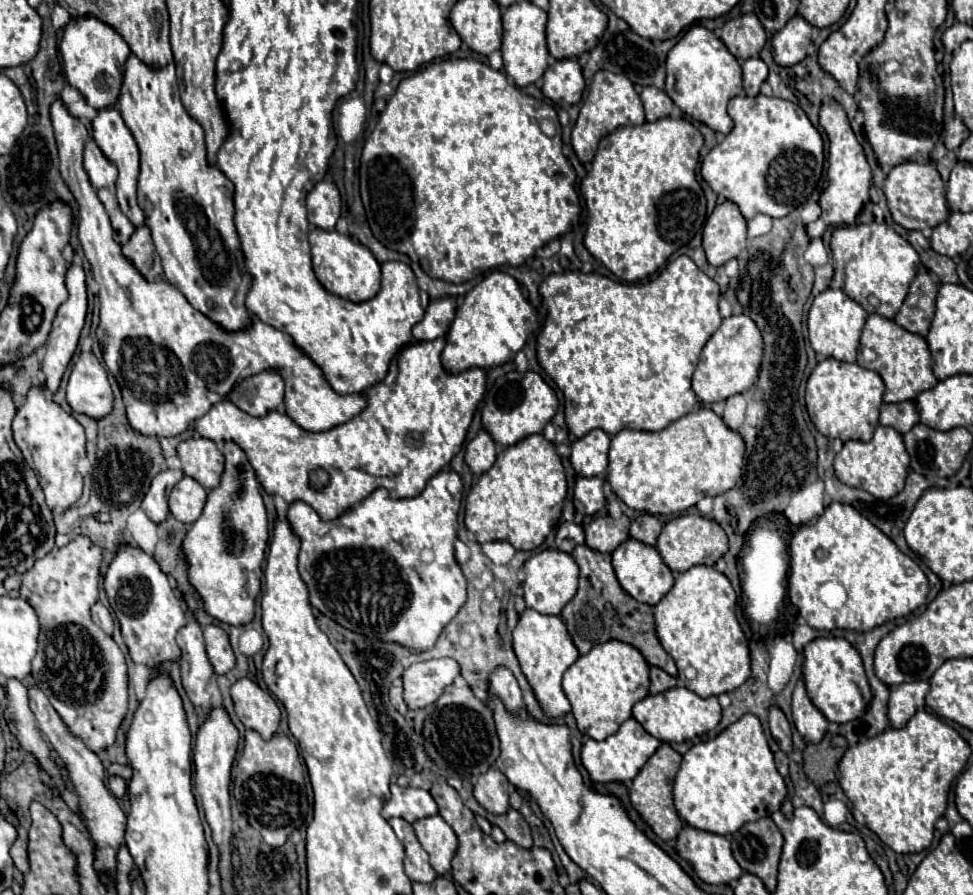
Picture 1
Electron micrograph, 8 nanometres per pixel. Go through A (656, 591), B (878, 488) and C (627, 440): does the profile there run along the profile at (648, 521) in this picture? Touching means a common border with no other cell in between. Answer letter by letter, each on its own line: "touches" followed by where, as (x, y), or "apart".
A: touches (641, 542)
B: apart
C: touches (649, 513)

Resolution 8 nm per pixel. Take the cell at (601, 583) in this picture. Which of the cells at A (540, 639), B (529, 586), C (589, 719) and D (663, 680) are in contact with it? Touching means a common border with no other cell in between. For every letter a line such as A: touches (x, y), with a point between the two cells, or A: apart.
A: touches (569, 635)
B: touches (578, 582)
C: touches (621, 642)
D: touches (663, 670)

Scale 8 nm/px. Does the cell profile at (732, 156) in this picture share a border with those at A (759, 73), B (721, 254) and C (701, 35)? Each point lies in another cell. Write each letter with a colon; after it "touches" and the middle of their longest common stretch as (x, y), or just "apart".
A: touches (750, 96)
B: touches (736, 205)
C: touches (729, 115)

